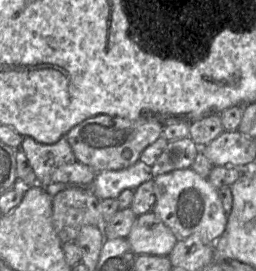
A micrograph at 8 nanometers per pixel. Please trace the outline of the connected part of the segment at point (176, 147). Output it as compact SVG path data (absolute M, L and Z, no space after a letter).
M190 137L168 141L163 152L151 166L152 176L190 168L200 149L201 147Z

